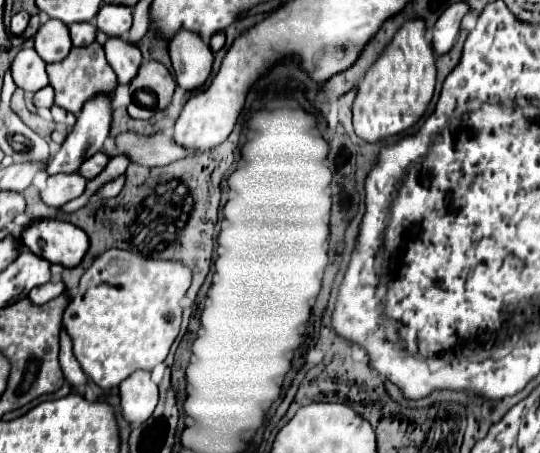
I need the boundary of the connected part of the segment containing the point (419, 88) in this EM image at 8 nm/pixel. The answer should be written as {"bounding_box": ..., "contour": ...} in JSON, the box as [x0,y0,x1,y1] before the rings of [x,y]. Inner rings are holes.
{"bounding_box":[353,17,435,141],"contour":[[[423,17],[407,19],[393,41],[377,55],[375,63],[359,81],[353,101],[353,127],[365,141],[379,141],[417,123],[425,113],[435,89],[435,51],[427,41],[427,27]]]}

